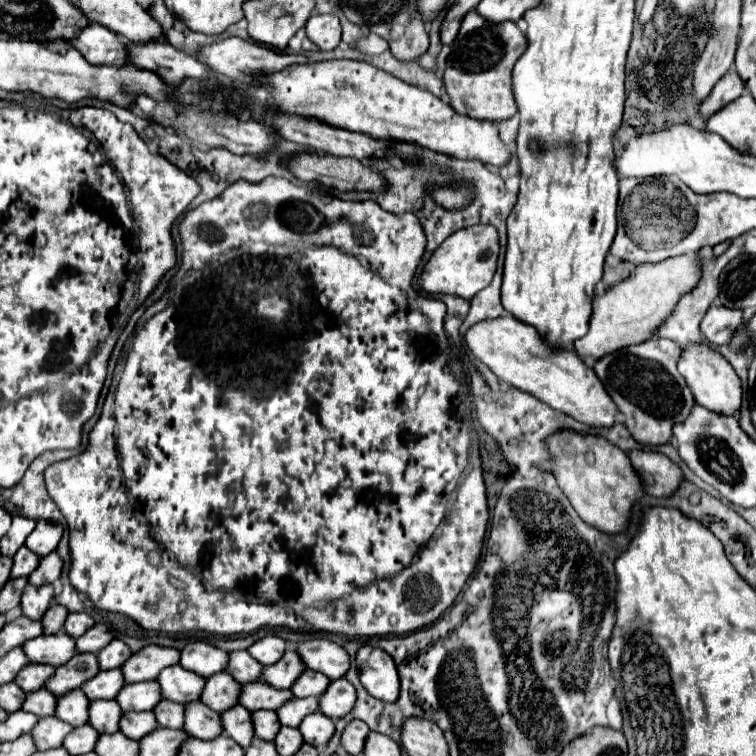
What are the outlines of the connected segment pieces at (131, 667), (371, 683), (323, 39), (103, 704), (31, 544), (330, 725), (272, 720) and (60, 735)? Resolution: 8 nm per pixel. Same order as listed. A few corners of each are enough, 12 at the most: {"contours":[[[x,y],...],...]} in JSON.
{"contours":[[[150,644],[134,652],[120,670],[124,680],[156,680],[178,664],[180,652]],[[360,646],[356,664],[370,696],[396,702],[400,678],[380,648]],[[312,14],[306,34],[320,50],[340,44],[334,14]],[[92,700],[88,724],[114,734],[122,708],[116,700]],[[38,520],[26,540],[34,554],[46,556],[62,538],[60,524]],[[322,712],[306,716],[298,730],[306,744],[320,750],[334,734]],[[274,710],[252,712],[256,736],[272,740],[280,730]],[[56,716],[40,718],[30,736],[38,750],[62,746],[72,730]]]}

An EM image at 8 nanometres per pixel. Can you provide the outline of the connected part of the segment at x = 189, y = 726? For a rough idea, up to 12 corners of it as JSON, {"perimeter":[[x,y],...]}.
{"perimeter":[[200,700],[184,708],[184,732],[202,740],[222,734],[220,714]]}

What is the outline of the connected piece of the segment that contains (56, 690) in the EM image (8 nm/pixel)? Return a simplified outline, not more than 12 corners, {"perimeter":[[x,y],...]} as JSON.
{"perimeter":[[76,654],[44,684],[54,696],[98,674],[94,654]]}

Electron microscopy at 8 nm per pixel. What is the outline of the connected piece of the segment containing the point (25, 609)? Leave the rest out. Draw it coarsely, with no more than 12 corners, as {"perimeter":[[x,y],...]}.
{"perimeter":[[26,584],[22,614],[40,620],[54,598],[52,584]]}

